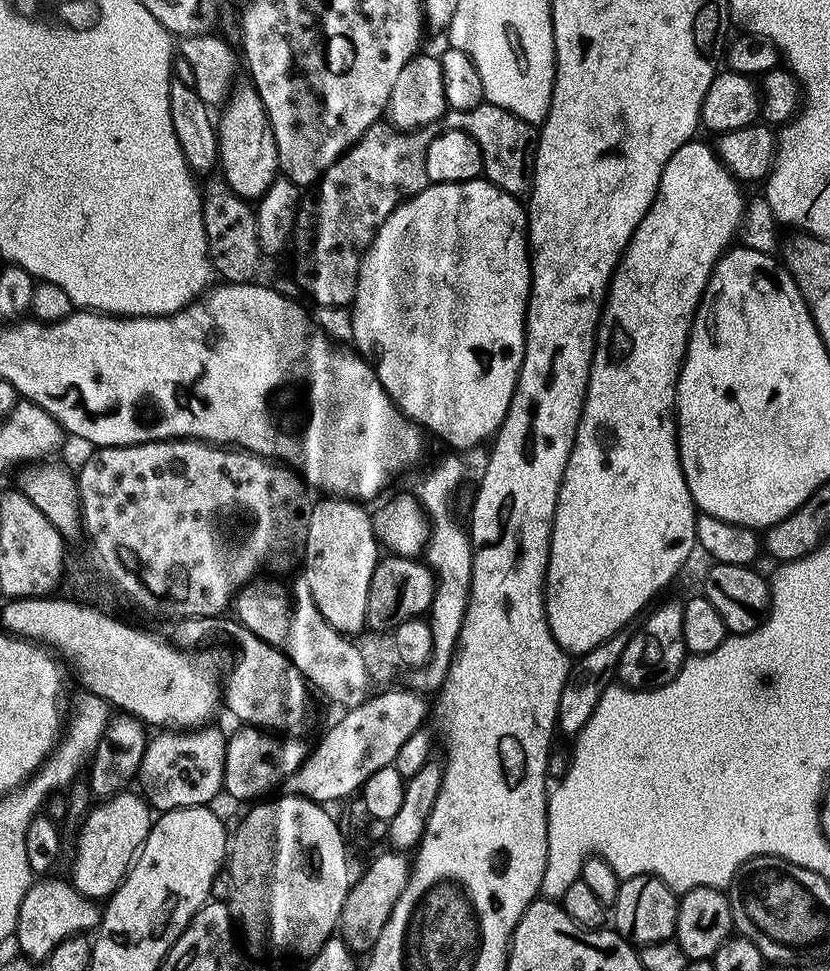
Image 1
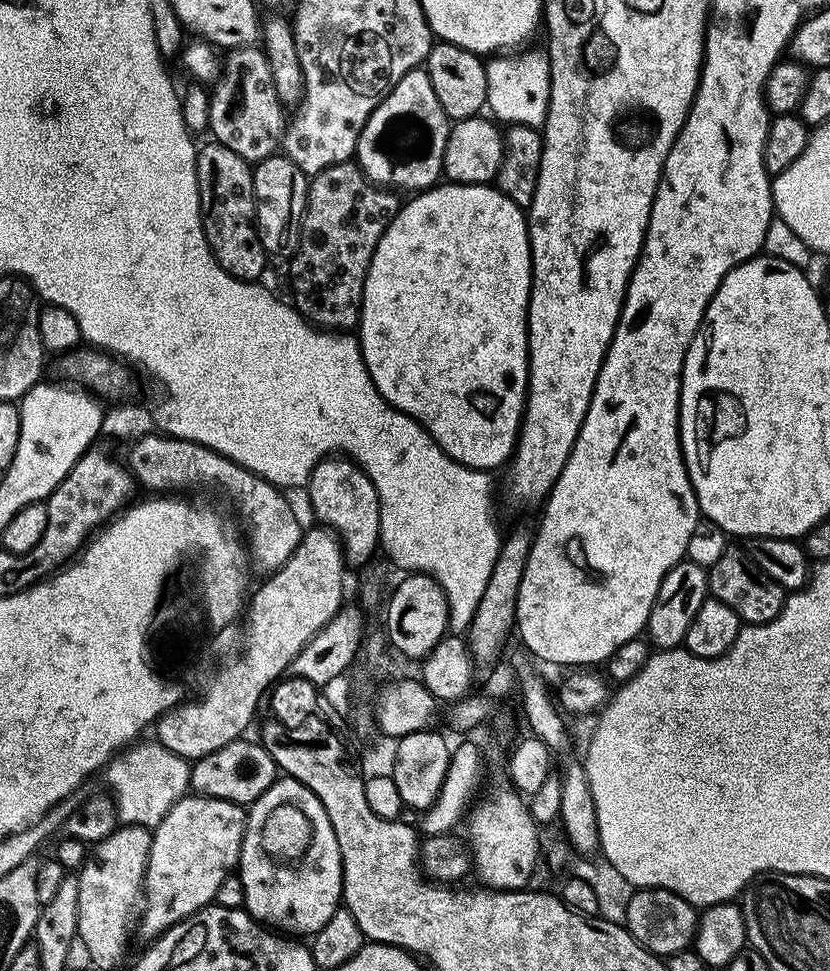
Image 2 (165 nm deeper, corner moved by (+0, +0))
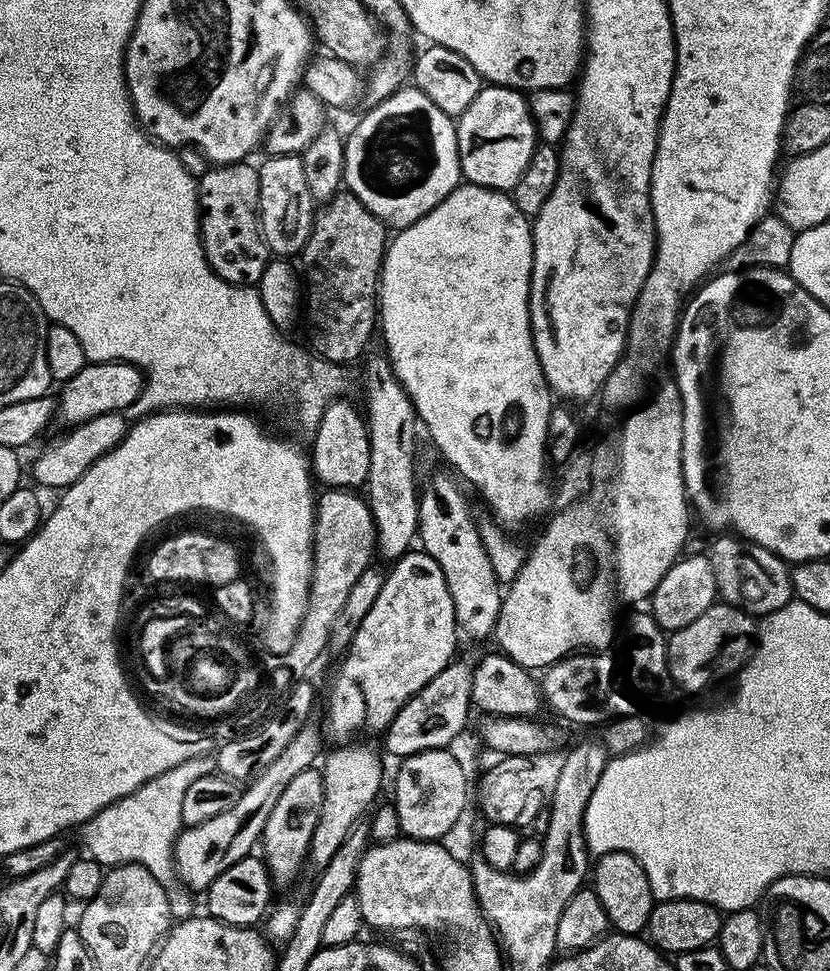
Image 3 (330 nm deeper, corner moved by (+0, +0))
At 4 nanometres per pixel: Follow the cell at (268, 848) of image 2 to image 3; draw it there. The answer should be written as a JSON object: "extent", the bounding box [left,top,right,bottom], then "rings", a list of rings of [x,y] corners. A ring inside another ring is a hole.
{"extent":[262,767,323,881],"rings":[[[315,767],[303,768],[282,790],[282,794],[274,802],[274,810],[270,810],[268,821],[264,827],[262,848],[263,859],[273,881],[288,880],[300,868],[309,855],[311,838],[318,826],[319,812],[323,802],[323,778]]]}

